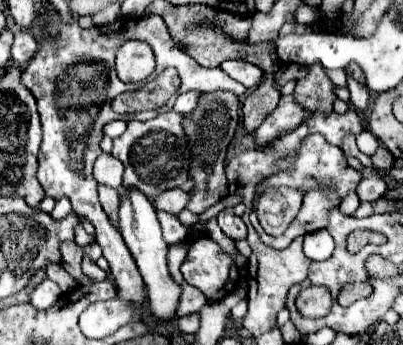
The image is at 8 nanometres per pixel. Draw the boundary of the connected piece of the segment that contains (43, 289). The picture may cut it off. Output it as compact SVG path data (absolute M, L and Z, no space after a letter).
M46 278L46 280L44 280L42 284L38 284L36 290L32 292L30 304L34 304L38 310L46 310L46 308L50 308L50 306L60 298L60 294L62 294L62 292L60 292L58 284Z

